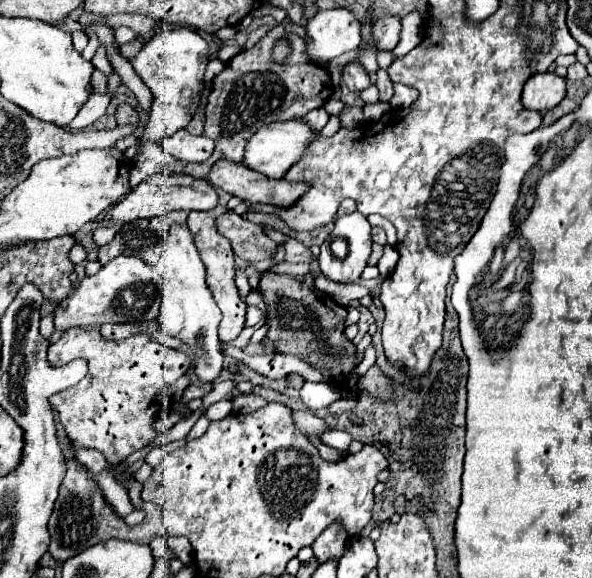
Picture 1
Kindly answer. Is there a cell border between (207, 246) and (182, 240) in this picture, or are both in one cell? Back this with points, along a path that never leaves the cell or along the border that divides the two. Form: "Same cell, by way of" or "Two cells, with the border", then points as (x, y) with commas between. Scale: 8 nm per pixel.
Two cells, with the border (187, 223), (190, 232), (193, 234), (200, 258), (206, 267), (208, 288), (212, 291), (222, 313), (219, 325)

